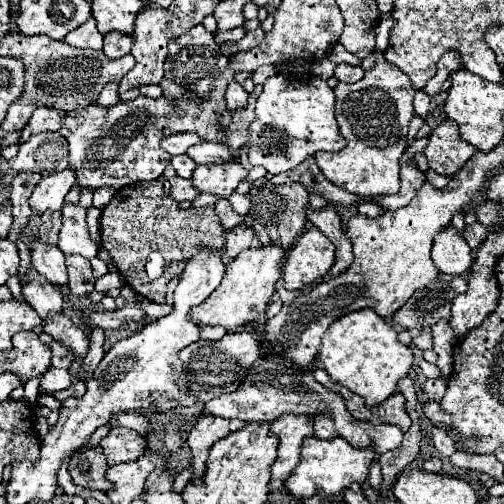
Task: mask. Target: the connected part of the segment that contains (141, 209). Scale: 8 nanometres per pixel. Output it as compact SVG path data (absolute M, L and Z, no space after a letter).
M159 180L135 182L121 192L103 208L101 214L101 238L113 264L117 266L123 282L147 300L165 302L167 282L181 276L185 264L201 250L225 248L225 228L211 206L205 208L179 208L163 192Z

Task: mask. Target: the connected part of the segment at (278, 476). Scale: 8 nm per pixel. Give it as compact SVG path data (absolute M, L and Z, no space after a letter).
M281 416L271 424L271 434L279 438L279 450L277 450L277 460L273 462L271 470L271 482L279 484L285 482L287 476L293 472L295 464L299 462L299 448L303 438L313 434L313 416Z

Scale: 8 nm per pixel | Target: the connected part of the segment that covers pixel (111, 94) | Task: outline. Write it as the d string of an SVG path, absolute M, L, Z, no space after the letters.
M117 82L107 84L107 88L103 88L103 92L99 94L99 100L95 104L99 106L115 106L119 102L119 92L117 92Z

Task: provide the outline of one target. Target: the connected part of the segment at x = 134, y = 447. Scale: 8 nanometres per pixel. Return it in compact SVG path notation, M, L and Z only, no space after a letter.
M115 426L101 440L101 448L107 458L107 464L115 466L115 464L123 464L123 462L133 462L139 456L143 456L147 452L147 438L137 434L131 428Z

